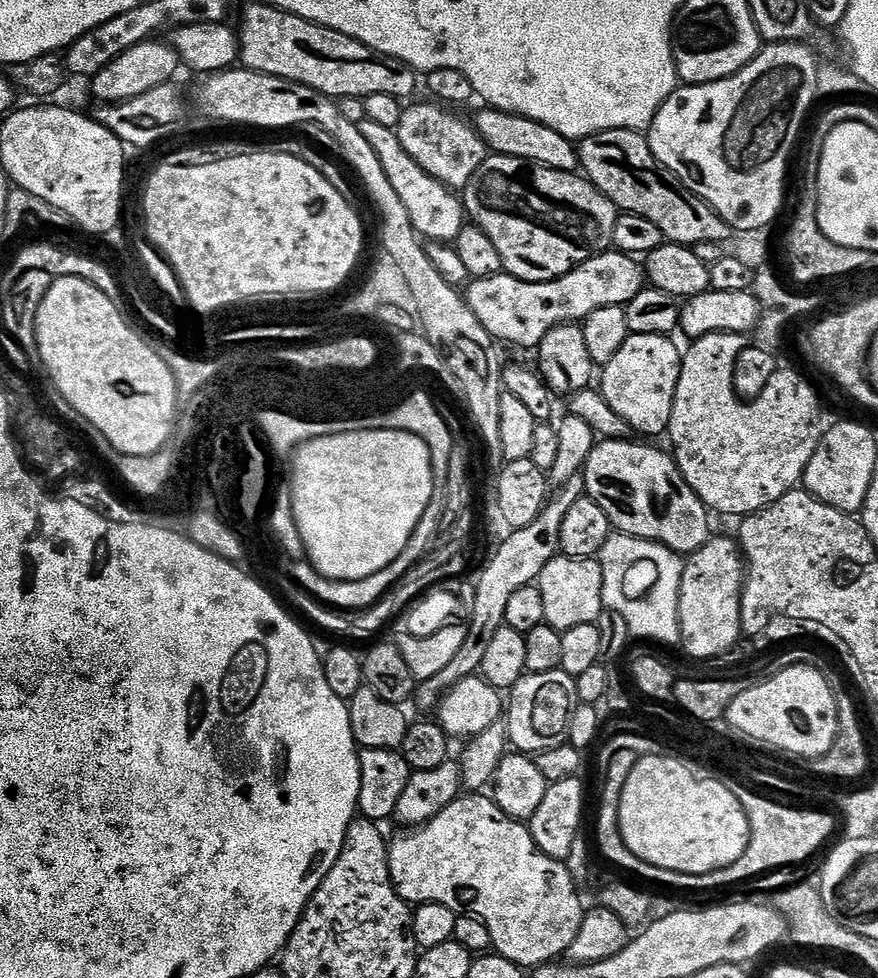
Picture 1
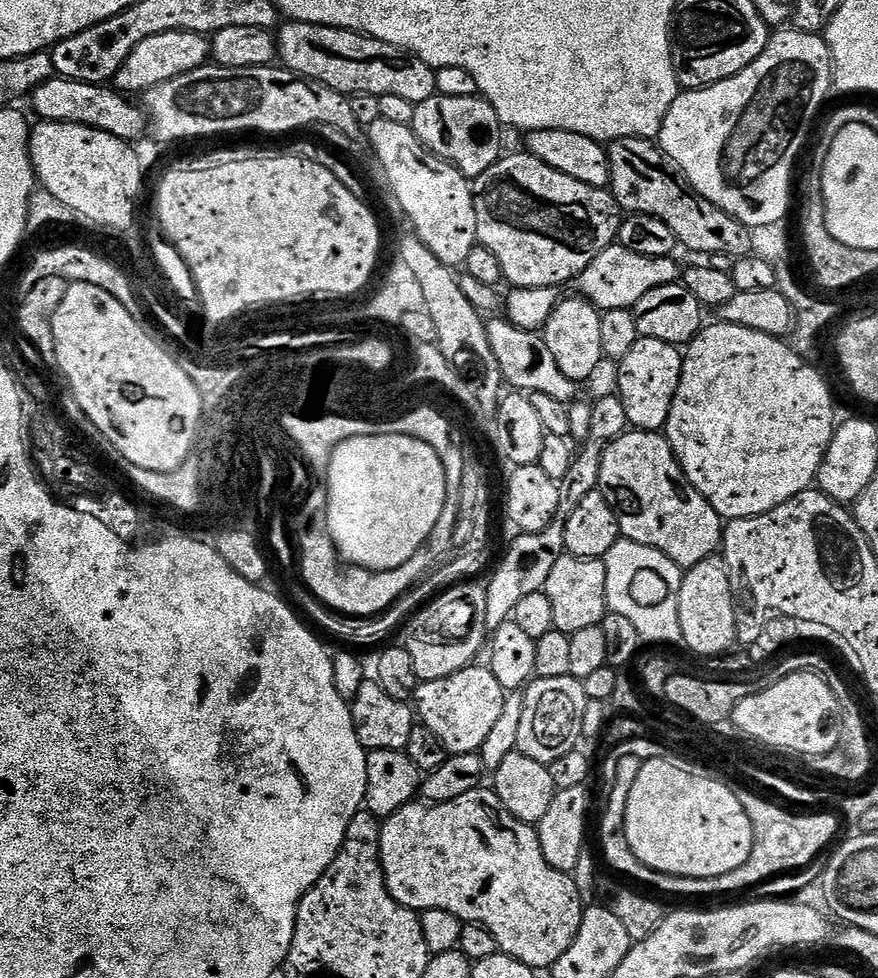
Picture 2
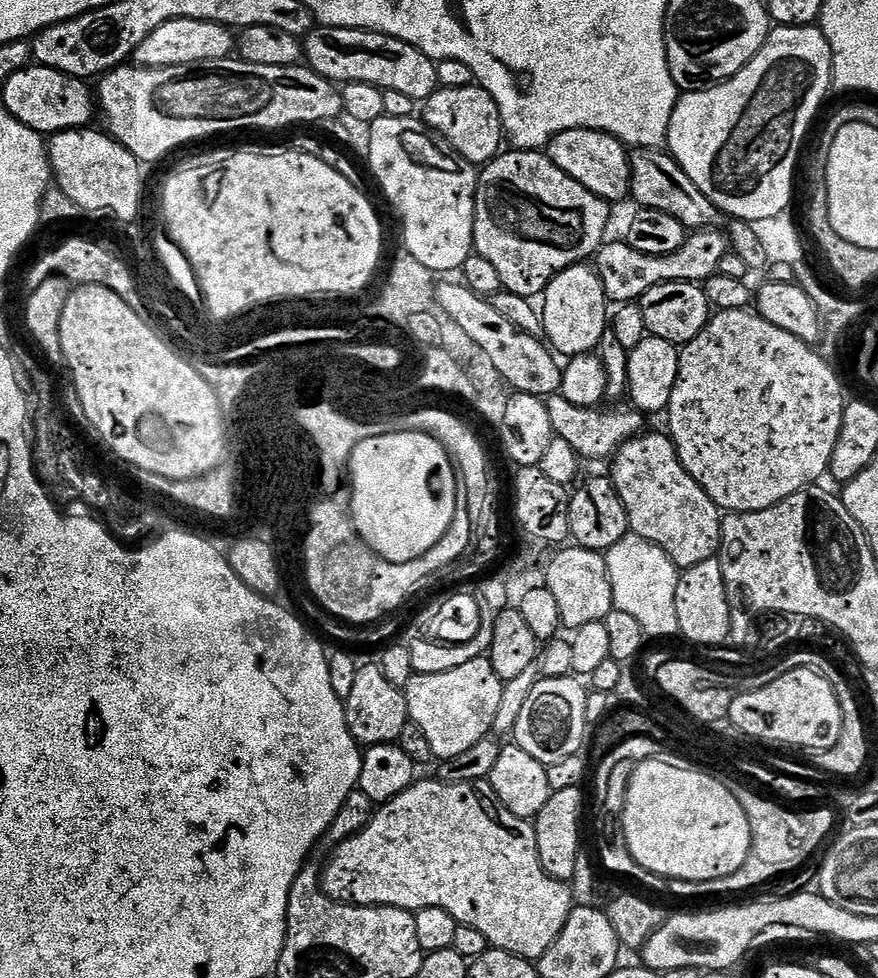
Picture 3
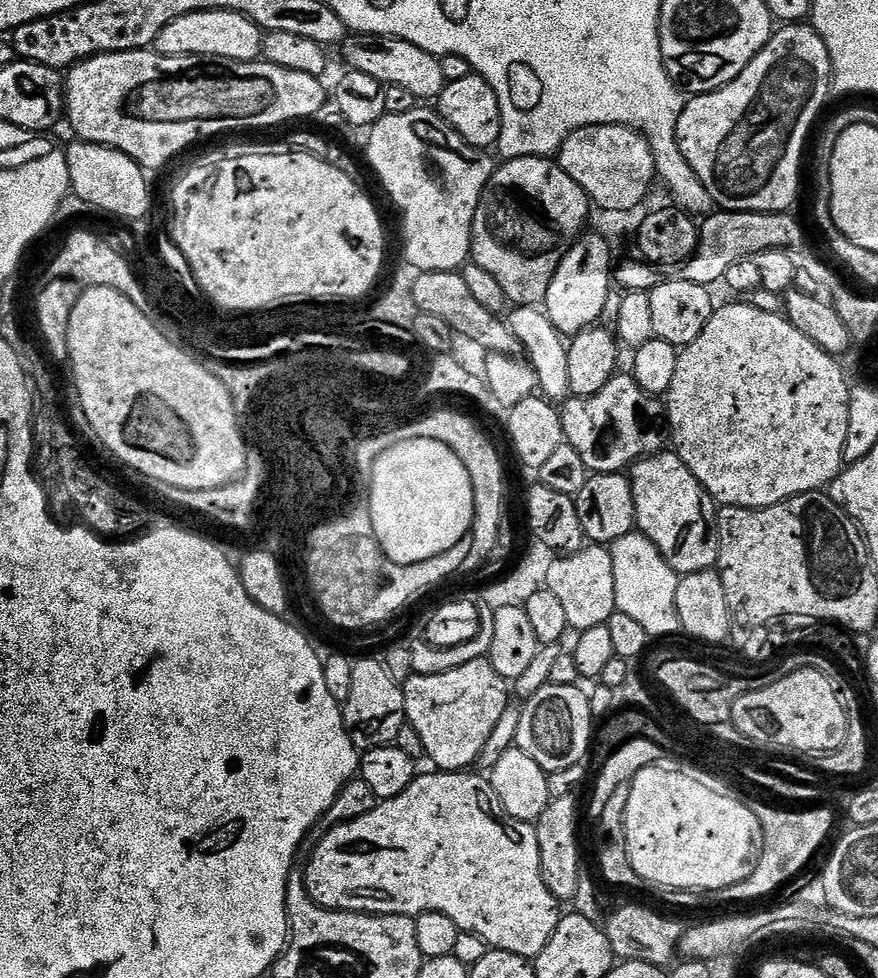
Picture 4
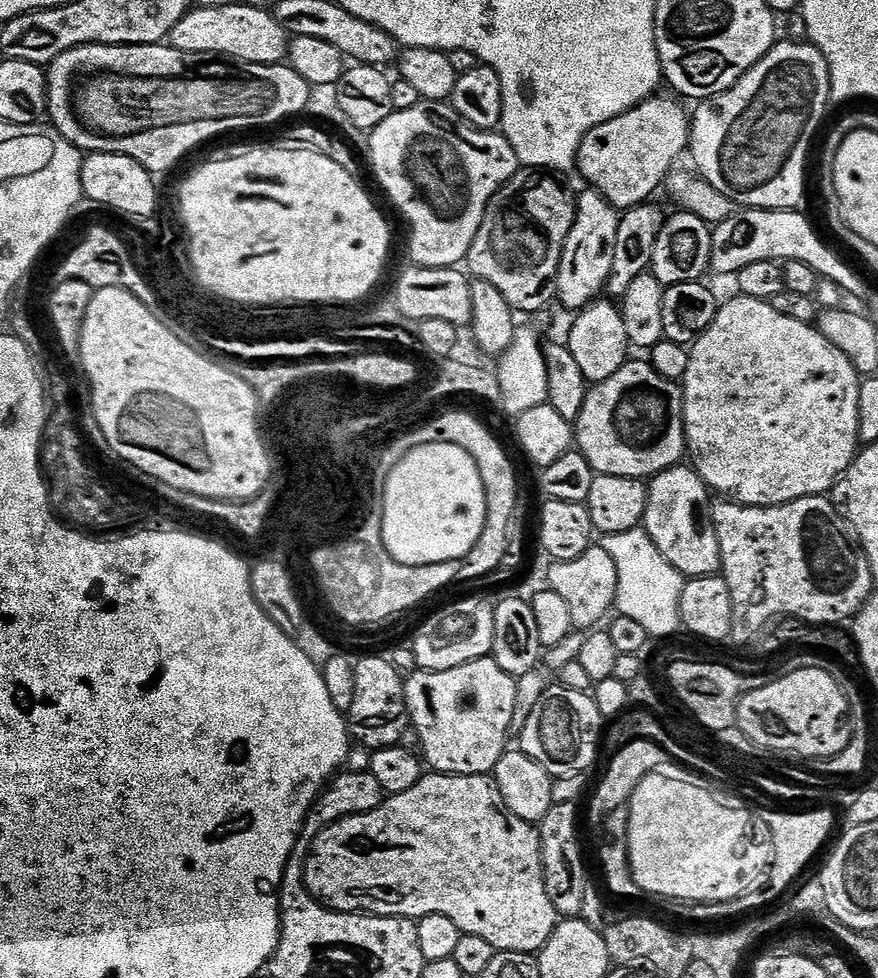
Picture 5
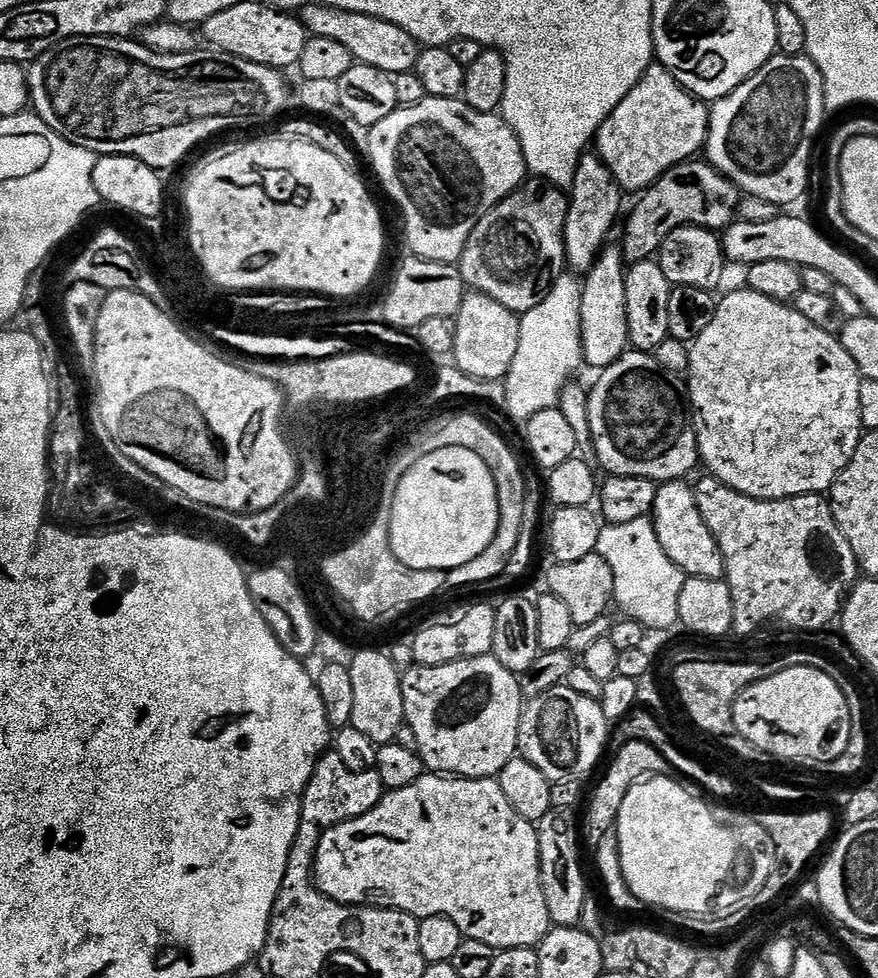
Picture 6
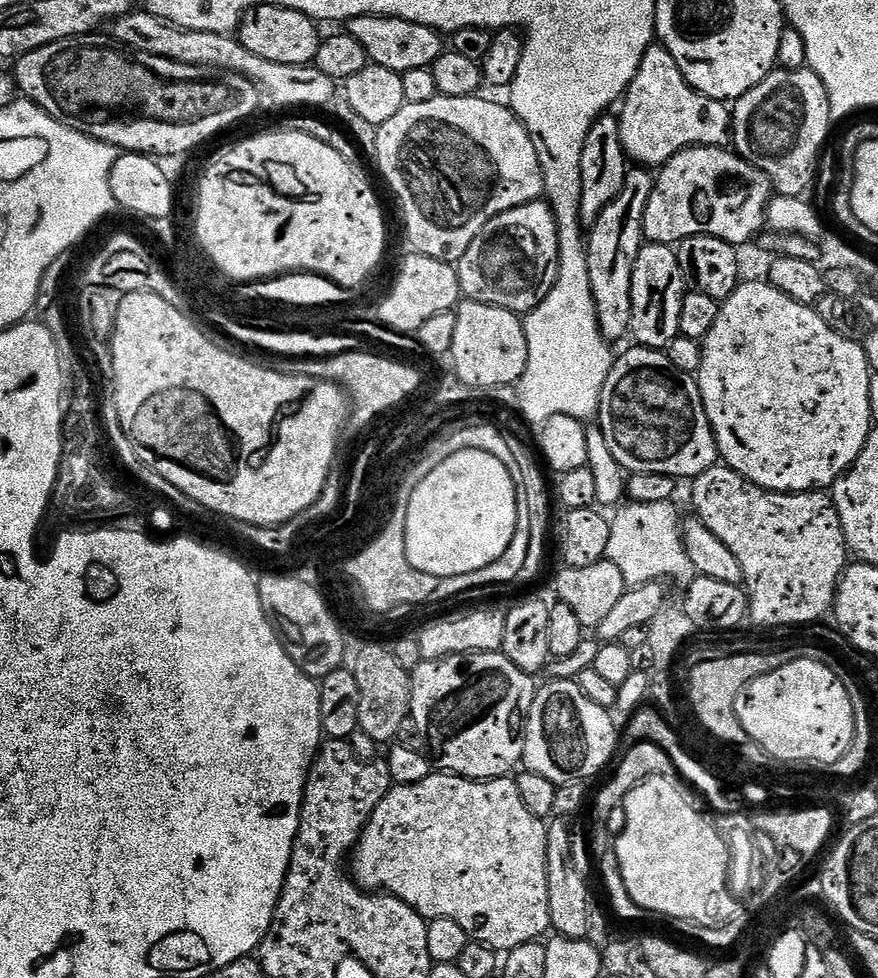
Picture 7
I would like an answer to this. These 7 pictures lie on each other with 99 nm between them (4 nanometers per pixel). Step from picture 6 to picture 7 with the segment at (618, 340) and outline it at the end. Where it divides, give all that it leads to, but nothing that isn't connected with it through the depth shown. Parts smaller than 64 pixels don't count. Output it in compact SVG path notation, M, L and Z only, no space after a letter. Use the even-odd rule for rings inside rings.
M636 166L633 169L633 172L631 169L625 175L616 197L591 221L592 233L589 231L586 236L588 273L596 321L600 333L609 342L627 337L630 332L630 278L644 240L644 211L654 183L653 177L648 177L643 167Z

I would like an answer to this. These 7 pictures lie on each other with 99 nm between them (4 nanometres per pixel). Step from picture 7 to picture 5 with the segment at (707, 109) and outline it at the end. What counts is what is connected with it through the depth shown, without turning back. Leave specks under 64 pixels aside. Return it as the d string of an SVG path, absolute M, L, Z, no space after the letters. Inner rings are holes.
M657 94L649 100L644 100L637 108L632 108L626 114L618 118L610 118L602 126L594 126L582 138L580 149L576 154L576 168L586 179L595 191L601 192L609 202L618 210L637 208L639 204L651 201L656 191L661 191L662 185L667 181L668 173L673 169L676 159L685 155L690 144L690 112L679 104L679 99L671 95L663 96Z

